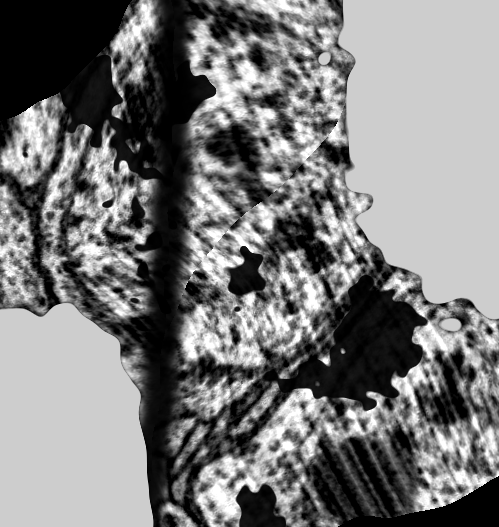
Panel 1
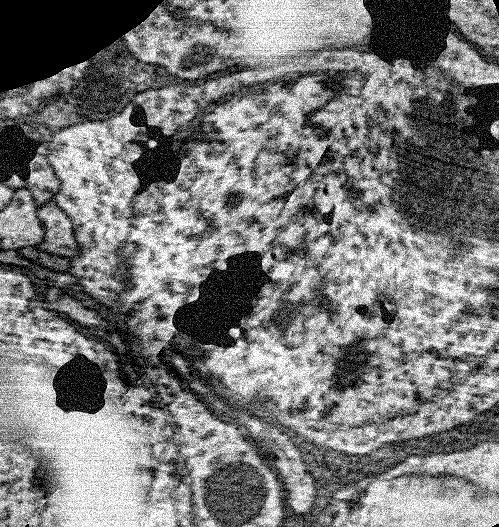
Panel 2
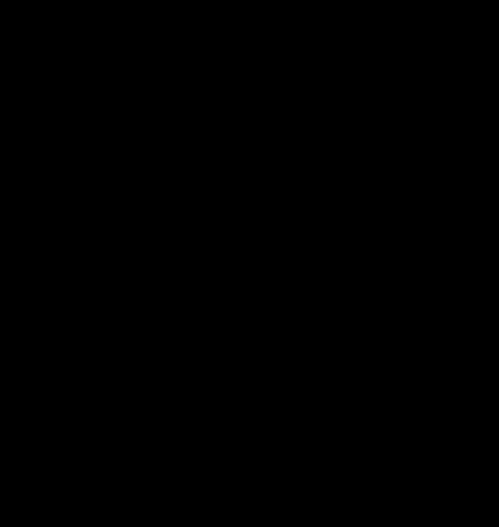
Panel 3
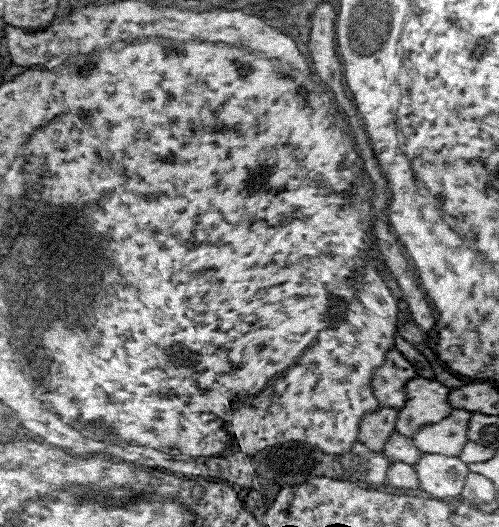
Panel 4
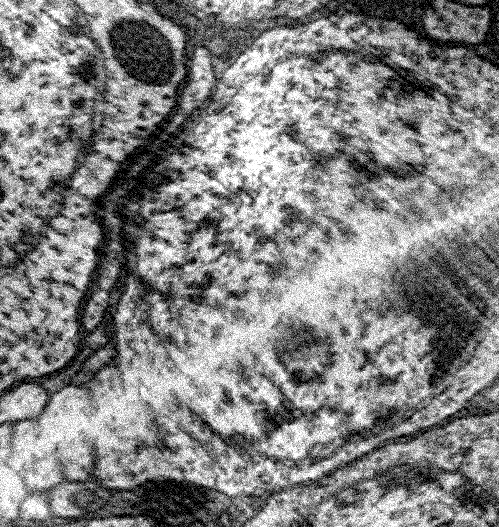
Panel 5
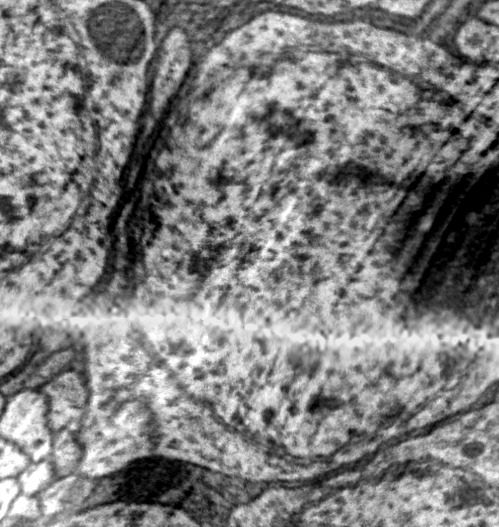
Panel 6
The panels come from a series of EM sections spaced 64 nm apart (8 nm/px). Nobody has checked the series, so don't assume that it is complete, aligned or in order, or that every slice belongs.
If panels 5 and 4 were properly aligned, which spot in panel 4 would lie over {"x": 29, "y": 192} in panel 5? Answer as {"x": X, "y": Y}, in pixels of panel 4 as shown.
{"x": 447, "y": 173}

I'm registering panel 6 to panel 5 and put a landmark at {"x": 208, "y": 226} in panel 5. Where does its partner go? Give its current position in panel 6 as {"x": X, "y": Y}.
{"x": 208, "y": 253}

